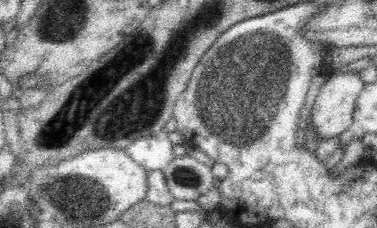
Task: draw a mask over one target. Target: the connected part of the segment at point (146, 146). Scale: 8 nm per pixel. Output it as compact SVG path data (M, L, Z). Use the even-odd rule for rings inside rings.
M163 136L140 137L128 143L124 151L146 171L161 170L168 161L174 159L173 143Z

